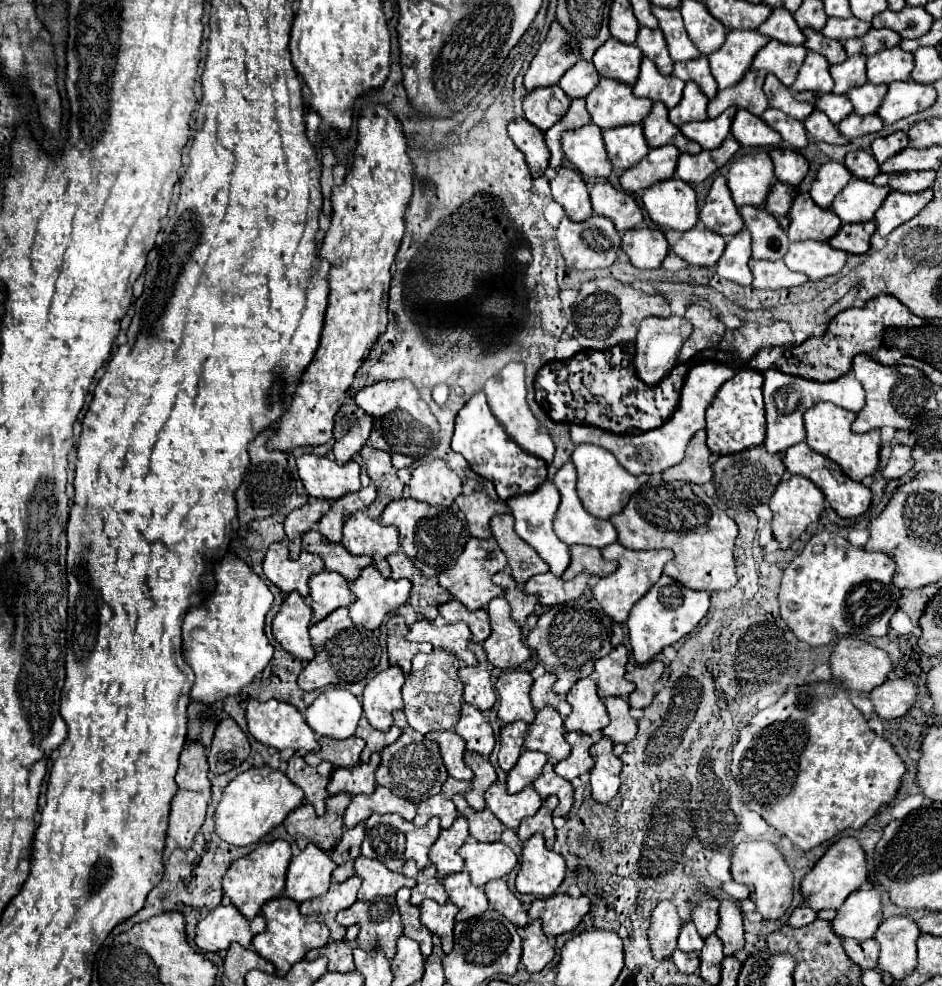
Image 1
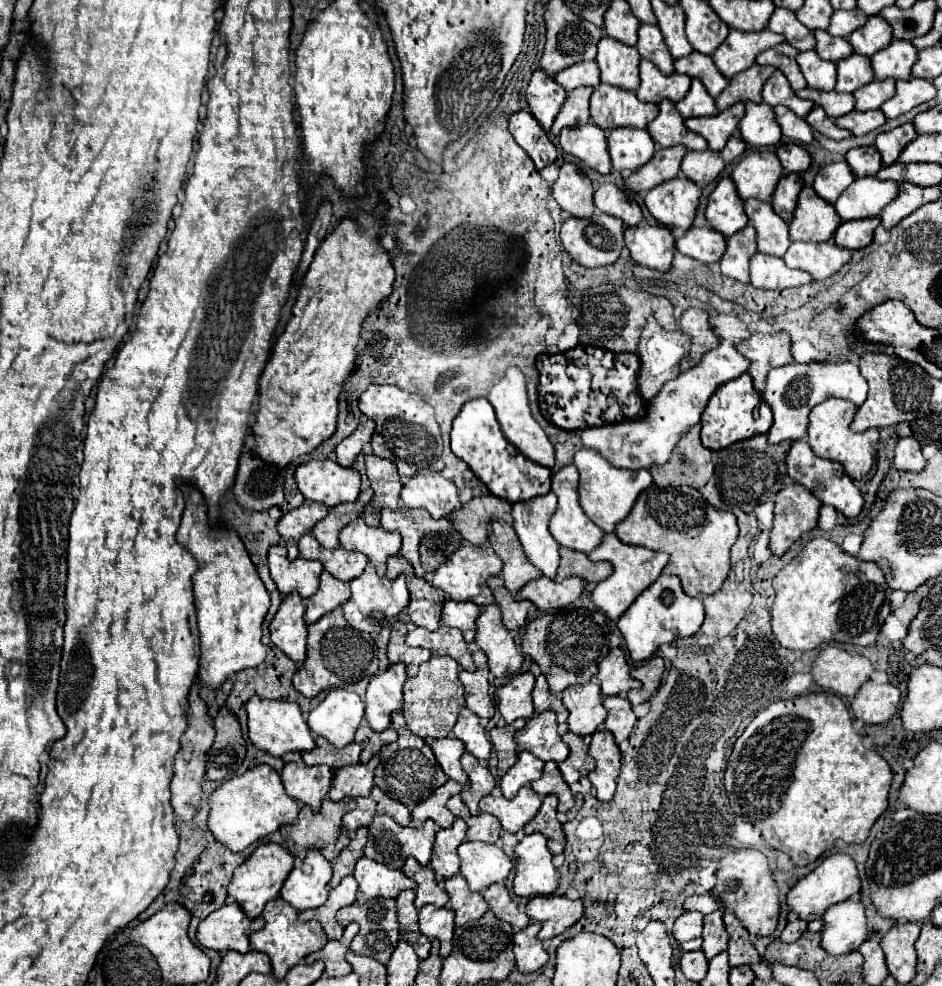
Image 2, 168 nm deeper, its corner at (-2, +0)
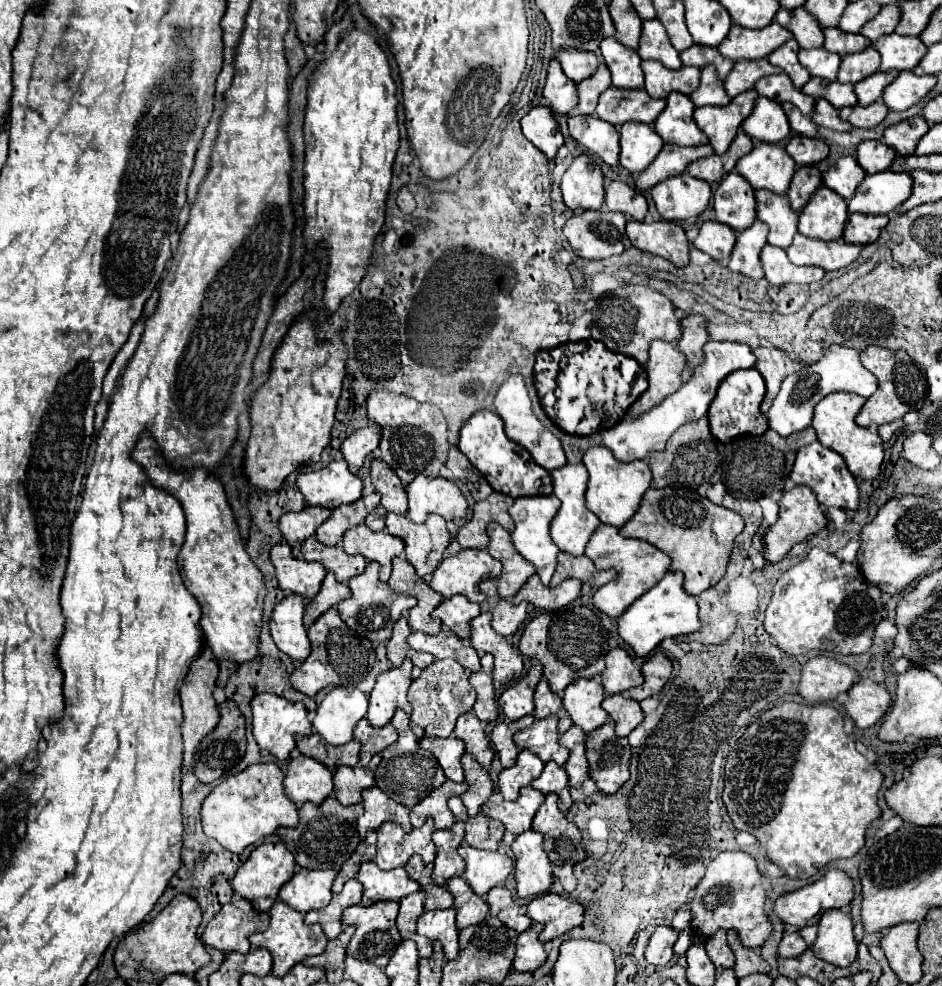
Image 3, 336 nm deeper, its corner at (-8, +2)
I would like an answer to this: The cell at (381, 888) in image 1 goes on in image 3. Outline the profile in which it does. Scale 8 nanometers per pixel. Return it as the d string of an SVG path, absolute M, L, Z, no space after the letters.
M364 862L356 878L364 886L364 906L368 906L368 902L378 900L400 900L420 888L420 884L414 882L404 868L380 870L376 862Z

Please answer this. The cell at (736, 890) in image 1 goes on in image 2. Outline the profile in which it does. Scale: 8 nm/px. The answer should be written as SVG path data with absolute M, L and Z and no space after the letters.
M686 912L682 914L676 922L674 922L674 928L672 928L672 936L676 942L686 942L686 940L692 940L692 938L698 938L700 932L702 932L702 914L700 912Z

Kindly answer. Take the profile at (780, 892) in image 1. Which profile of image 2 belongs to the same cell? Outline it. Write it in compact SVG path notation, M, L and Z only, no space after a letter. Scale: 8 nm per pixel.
M744 848L720 858L716 868L716 886L712 888L712 894L720 902L722 910L732 912L750 934L770 936L776 930L778 914L780 914L778 888L772 880L768 858L762 852Z

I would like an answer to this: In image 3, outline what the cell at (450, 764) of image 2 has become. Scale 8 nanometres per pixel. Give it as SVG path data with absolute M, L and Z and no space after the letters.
M456 736L422 738L420 746L424 750L430 750L438 758L448 780L464 782L464 770L462 770L462 764L460 764L460 758L464 754L464 744L460 744L460 738L456 738Z

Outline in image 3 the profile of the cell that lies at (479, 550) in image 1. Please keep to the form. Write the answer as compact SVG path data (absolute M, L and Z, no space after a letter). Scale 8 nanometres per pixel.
M464 548L438 564L430 586L444 598L464 594L468 600L482 604L486 600L486 594L478 588L478 584L484 578L496 580L500 576L500 570L502 562L492 558L488 550Z

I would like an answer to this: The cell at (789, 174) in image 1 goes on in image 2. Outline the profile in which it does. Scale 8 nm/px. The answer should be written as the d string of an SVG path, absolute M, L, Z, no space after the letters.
M788 142L788 144L782 144L778 148L778 158L784 166L786 172L806 172L808 166L810 166L810 154L808 150L804 150L802 146L794 144L794 142Z

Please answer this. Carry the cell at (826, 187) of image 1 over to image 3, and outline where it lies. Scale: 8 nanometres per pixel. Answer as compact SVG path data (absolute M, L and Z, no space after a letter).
M854 156L840 158L826 174L824 174L824 186L840 194L846 202L852 198L858 184L864 180L866 172L858 166Z

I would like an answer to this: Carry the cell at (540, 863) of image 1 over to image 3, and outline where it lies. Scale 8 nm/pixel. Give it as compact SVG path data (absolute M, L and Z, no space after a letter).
M528 830L514 840L512 852L516 858L514 876L518 884L518 896L528 898L548 892L554 882L554 864L544 850L544 836Z

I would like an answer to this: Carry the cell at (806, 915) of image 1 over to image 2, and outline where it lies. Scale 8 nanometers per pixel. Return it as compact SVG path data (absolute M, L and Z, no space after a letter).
M794 920L794 922L788 922L788 926L782 930L782 934L780 934L780 940L782 942L794 942L794 940L798 940L802 934L804 934L804 930L806 930L806 922L804 920Z

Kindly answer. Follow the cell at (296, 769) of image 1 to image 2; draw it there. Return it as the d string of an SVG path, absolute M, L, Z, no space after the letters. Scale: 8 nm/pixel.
M288 762L282 770L282 782L288 796L318 812L322 798L330 790L332 770L328 766L306 766L304 762Z

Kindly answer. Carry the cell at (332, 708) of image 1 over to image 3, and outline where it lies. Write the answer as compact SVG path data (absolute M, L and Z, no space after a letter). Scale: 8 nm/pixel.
M340 686L322 700L312 726L328 744L342 746L354 738L354 728L366 716L366 708L368 696L364 692Z

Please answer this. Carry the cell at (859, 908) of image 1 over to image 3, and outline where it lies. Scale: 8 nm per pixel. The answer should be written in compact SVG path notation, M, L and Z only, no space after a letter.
M832 908L822 914L818 922L818 938L812 944L816 956L834 964L848 966L856 960L858 942L854 936L854 922L848 910Z

